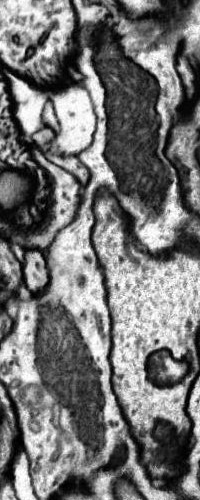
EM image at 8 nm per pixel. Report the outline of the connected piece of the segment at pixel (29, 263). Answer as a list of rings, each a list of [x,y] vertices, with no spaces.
[[[37,248],[25,250],[25,262],[23,262],[23,280],[27,288],[35,294],[47,284],[47,268],[45,268],[45,258],[43,252]]]

